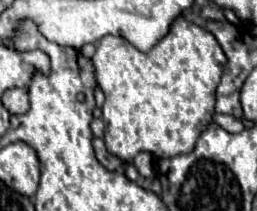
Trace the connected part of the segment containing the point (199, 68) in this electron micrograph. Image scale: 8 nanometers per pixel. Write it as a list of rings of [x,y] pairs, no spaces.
[[[180,16],[174,20],[170,32],[148,54],[136,50],[120,36],[104,36],[98,42],[92,62],[96,68],[96,82],[106,96],[102,120],[106,124],[104,142],[110,154],[128,162],[140,152],[150,152],[154,158],[174,158],[194,150],[200,130],[204,130],[212,120],[214,92],[226,66],[226,56],[218,40],[208,30],[190,24]]]

